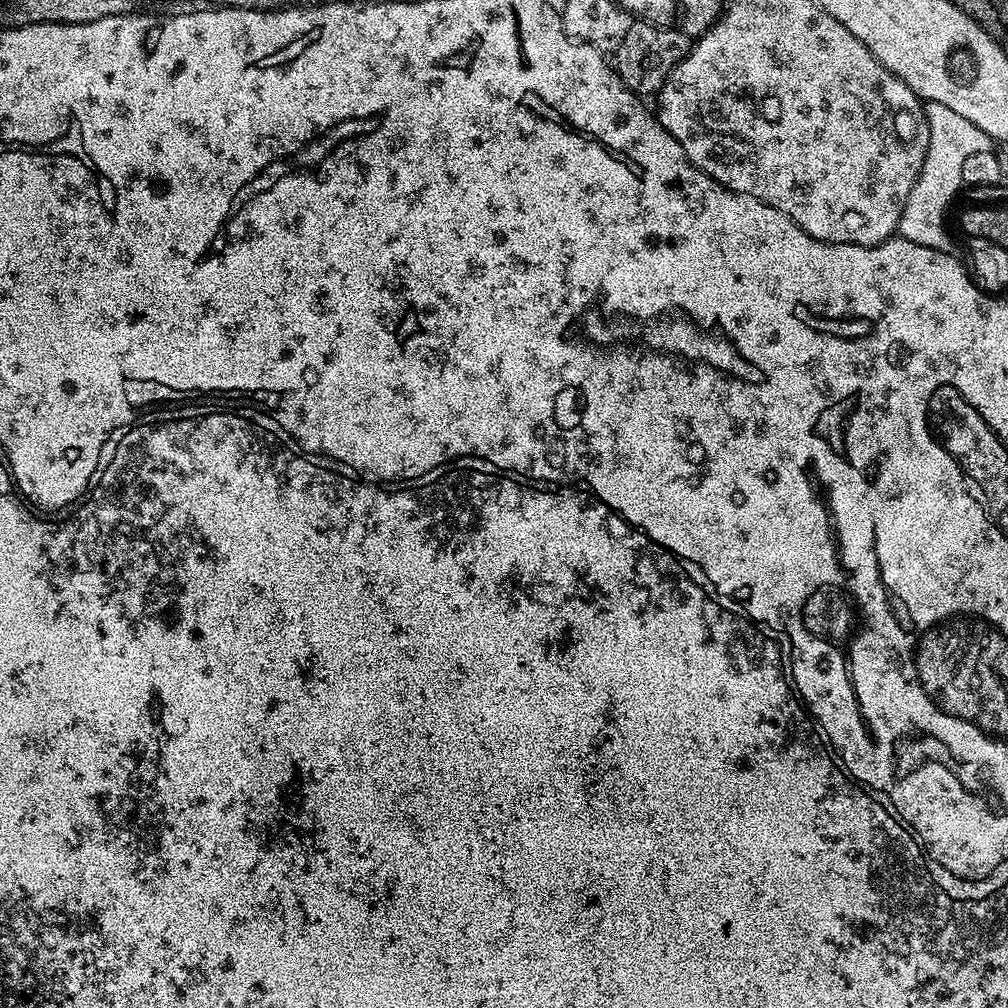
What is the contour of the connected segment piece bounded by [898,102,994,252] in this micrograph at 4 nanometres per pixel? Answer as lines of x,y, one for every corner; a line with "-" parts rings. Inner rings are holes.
942,102
925,103
924,113
930,126
930,146
926,150
926,162
922,162
922,174
918,174
918,182
914,182
914,190
910,190
910,198
906,198
904,203
898,232
905,240
918,242
918,246
930,246
934,250
946,252
953,246
948,237
948,224
944,221
944,215
952,199
965,187
962,182
962,165
966,158
970,158
970,154
989,151
994,141
978,130
974,122
950,110
950,106
942,106

